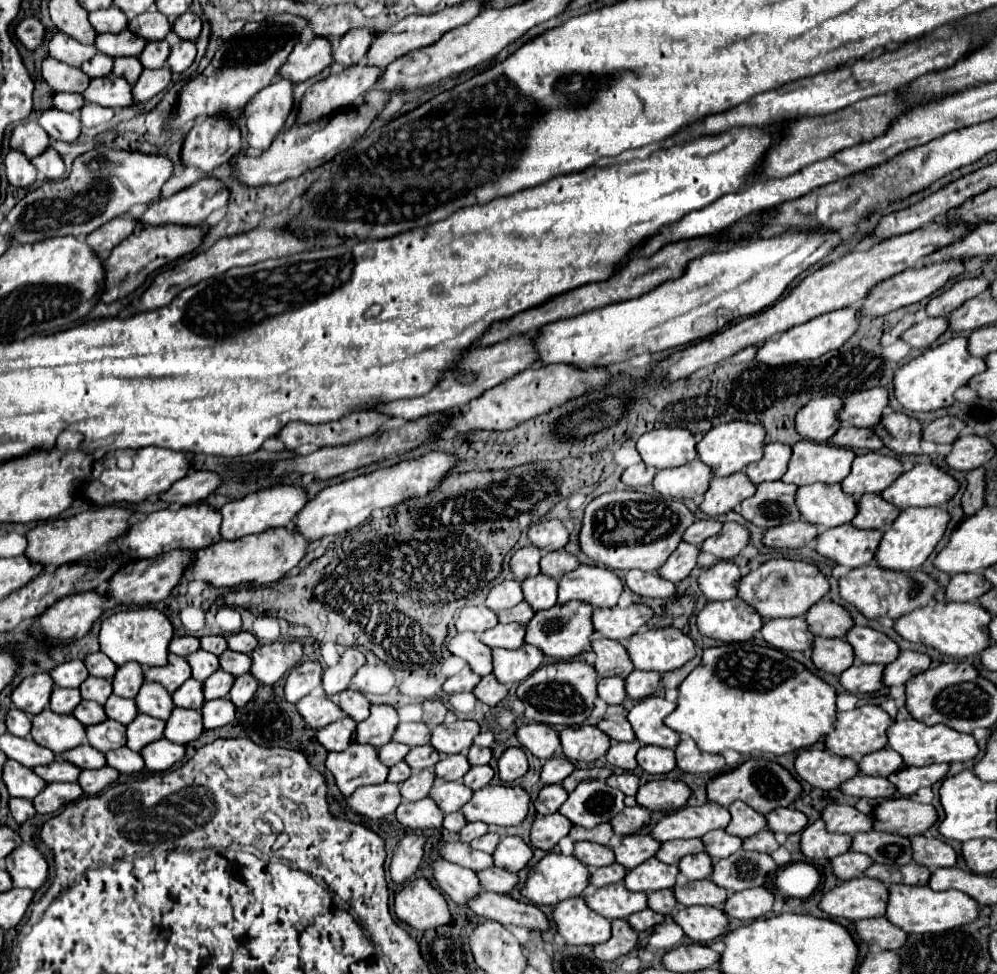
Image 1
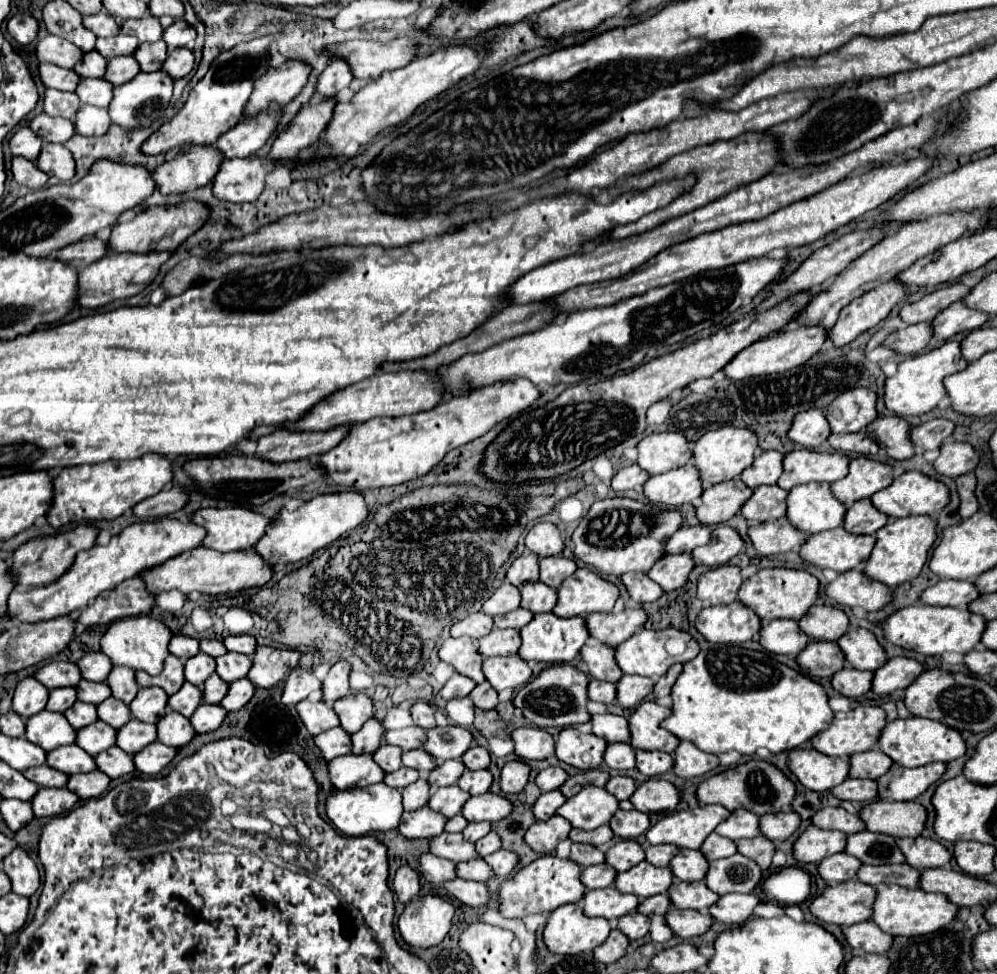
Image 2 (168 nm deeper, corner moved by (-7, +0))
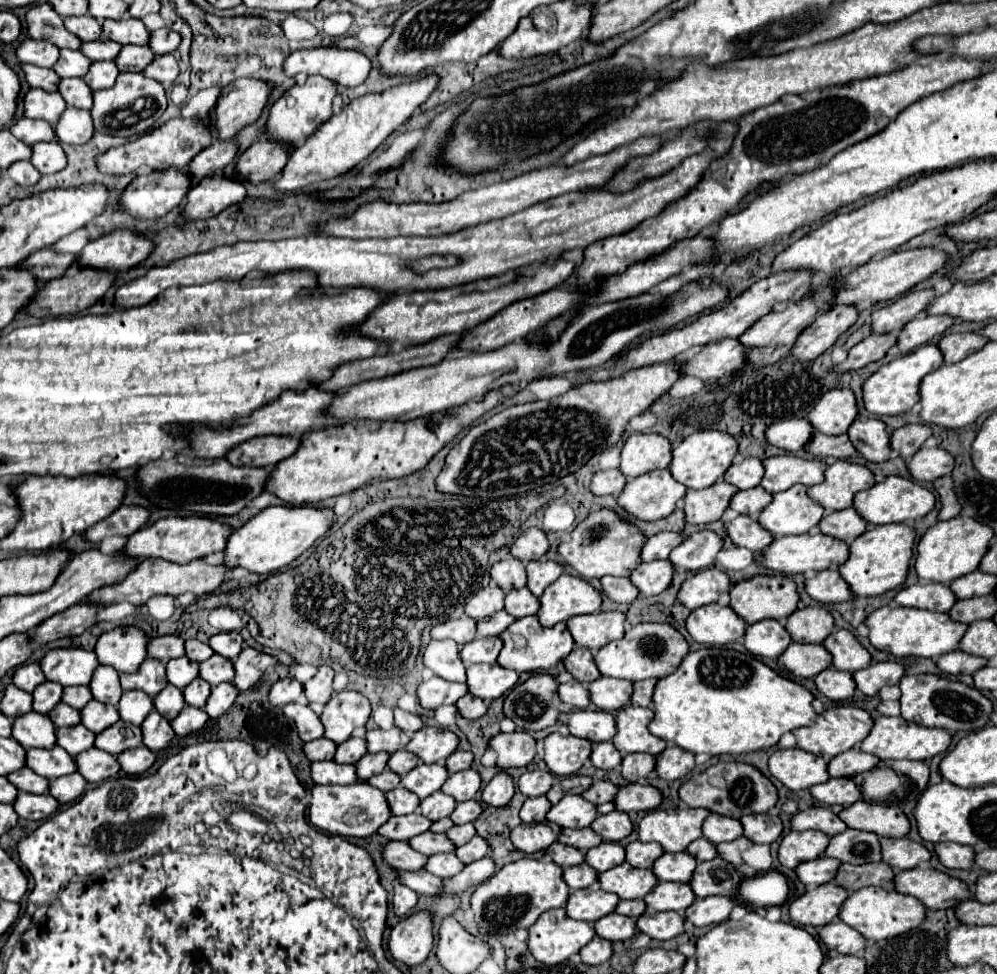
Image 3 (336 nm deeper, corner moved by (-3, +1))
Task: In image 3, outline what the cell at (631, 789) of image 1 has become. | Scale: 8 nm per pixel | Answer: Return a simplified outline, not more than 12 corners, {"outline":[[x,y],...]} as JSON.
{"outline":[[600,780],[582,792],[582,798],[594,806],[612,802],[618,788]]}

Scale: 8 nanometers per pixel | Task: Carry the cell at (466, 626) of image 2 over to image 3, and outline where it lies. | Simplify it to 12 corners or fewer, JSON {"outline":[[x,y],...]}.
{"outline":[[446,620],[430,630],[434,640],[452,638],[458,646],[476,638],[476,620]]}

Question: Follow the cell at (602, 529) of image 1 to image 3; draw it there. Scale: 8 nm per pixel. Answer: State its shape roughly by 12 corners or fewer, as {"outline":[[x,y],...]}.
{"outline":[[594,510],[558,554],[584,580],[628,576],[644,534]]}

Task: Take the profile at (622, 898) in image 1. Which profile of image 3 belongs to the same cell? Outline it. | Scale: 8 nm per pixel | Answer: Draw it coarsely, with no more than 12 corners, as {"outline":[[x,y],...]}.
{"outline":[[598,886],[572,890],[566,916],[596,922],[610,914],[618,896]]}

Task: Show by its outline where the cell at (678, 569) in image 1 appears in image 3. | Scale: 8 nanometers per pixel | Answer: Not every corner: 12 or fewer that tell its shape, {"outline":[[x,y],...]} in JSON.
{"outline":[[668,560],[638,564],[630,582],[656,596],[670,586]]}

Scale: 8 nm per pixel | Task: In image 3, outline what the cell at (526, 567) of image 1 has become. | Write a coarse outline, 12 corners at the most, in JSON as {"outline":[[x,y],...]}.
{"outline":[[512,556],[492,564],[490,578],[504,592],[526,584]]}

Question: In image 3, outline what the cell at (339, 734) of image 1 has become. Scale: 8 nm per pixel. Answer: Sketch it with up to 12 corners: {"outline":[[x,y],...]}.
{"outline":[[318,738],[304,744],[310,762],[332,760],[336,744]]}

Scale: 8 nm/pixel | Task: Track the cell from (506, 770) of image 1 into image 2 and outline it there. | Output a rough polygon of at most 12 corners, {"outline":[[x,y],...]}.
{"outline":[[520,759],[502,769],[500,787],[506,795],[520,793],[530,767]]}

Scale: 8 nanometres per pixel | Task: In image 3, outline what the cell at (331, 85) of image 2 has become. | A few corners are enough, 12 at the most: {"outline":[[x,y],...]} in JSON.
{"outline":[[308,76],[270,106],[264,134],[292,148],[330,120],[336,84]]}

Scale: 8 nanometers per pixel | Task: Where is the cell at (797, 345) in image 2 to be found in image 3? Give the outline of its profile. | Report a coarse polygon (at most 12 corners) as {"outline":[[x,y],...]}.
{"outline":[[738,338],[676,358],[682,376],[704,382],[730,376],[744,364]]}

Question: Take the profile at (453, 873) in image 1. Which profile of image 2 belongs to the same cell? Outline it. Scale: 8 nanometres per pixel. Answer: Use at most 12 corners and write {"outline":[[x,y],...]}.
{"outline":[[432,853],[420,857],[418,869],[428,883],[456,879],[456,863]]}

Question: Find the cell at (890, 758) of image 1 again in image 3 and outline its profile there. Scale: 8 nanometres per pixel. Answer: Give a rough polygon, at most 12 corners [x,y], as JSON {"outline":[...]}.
{"outline":[[852,748],[828,762],[828,774],[852,778],[874,768],[876,756]]}

